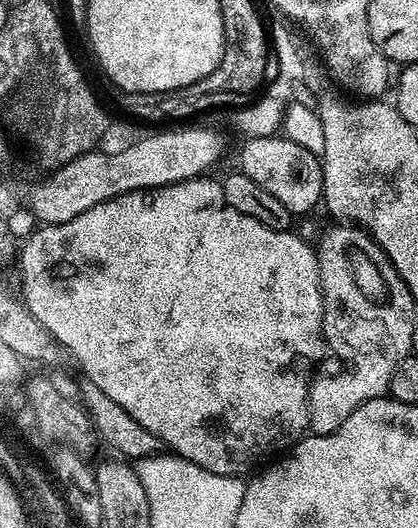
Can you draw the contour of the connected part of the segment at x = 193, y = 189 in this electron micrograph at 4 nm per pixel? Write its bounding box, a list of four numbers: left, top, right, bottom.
[20,178,328,477]

